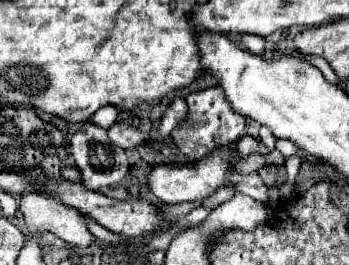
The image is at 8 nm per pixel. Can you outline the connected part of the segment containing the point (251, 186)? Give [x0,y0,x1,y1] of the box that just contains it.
[228,172,268,202]

